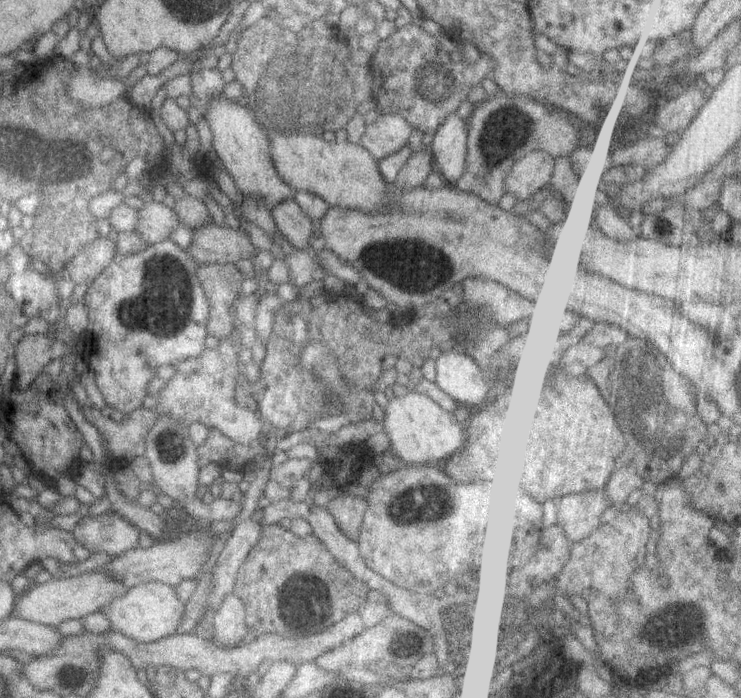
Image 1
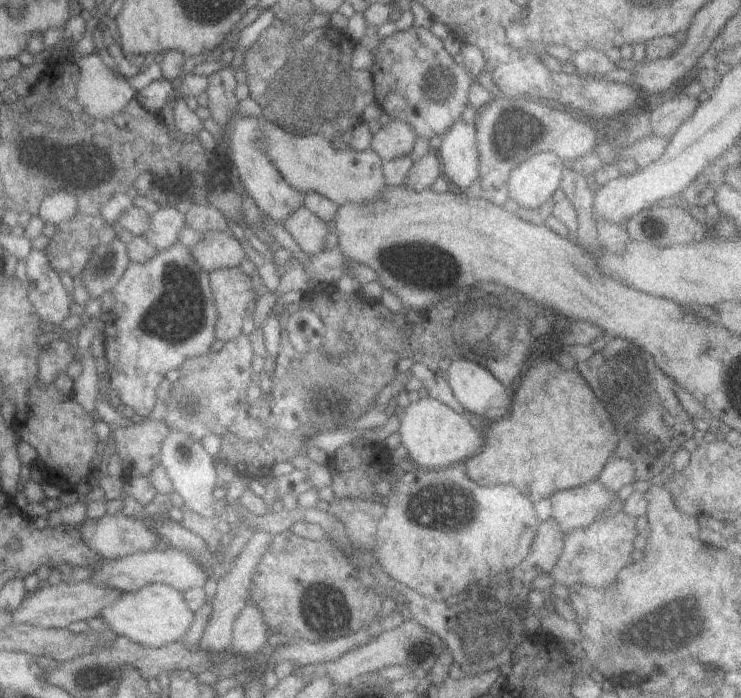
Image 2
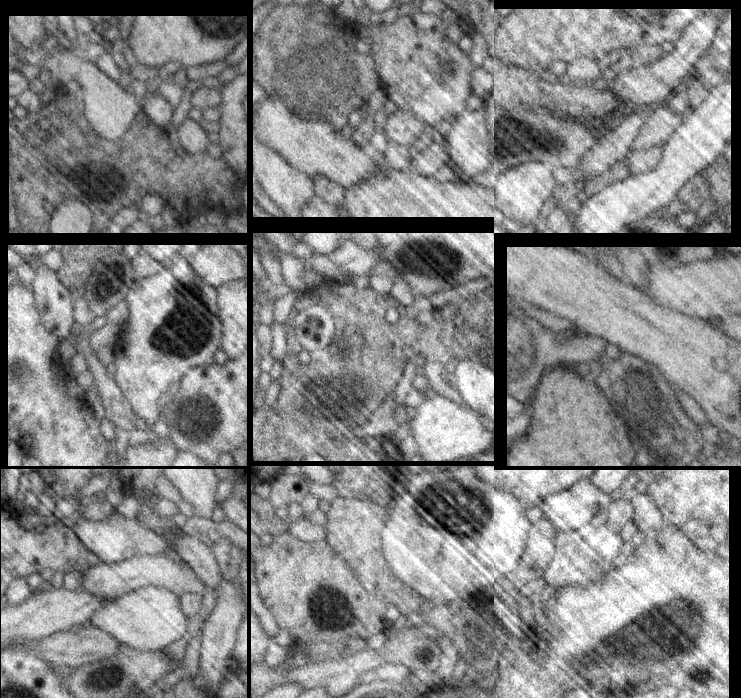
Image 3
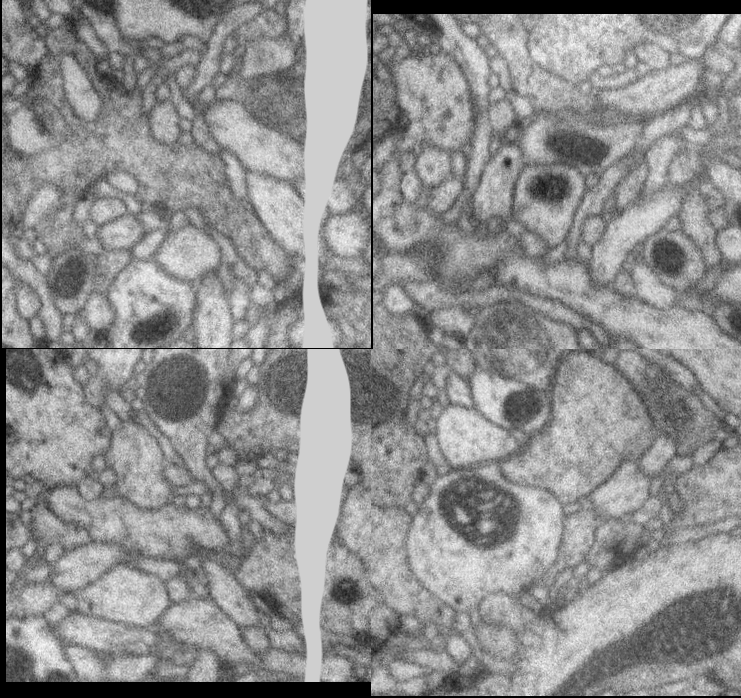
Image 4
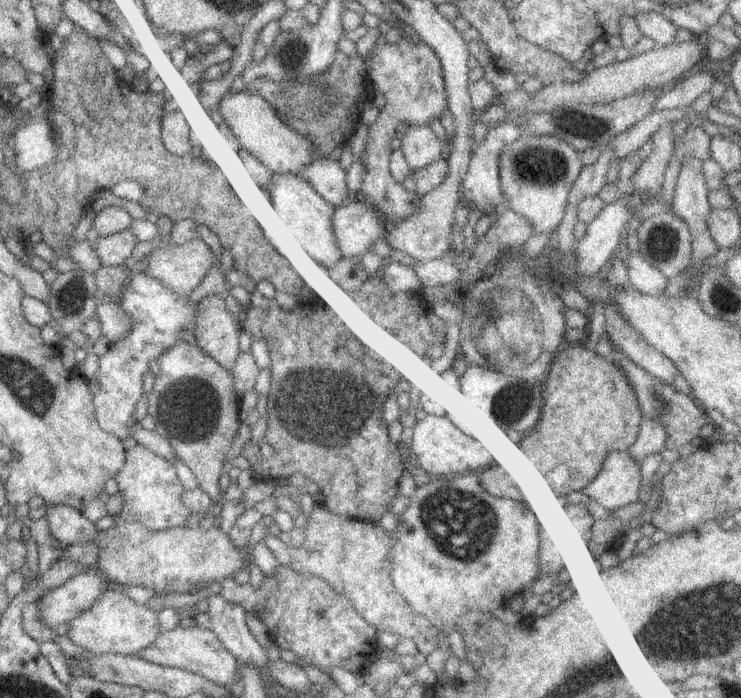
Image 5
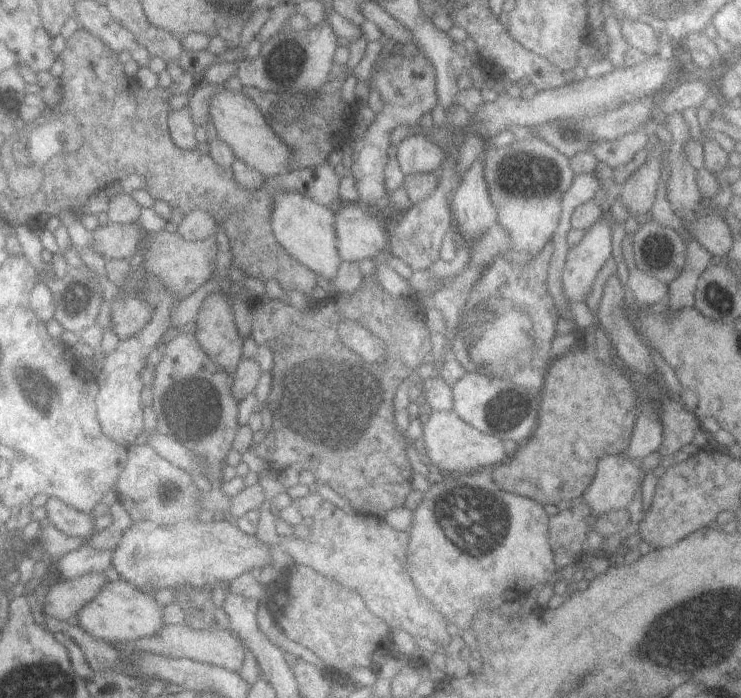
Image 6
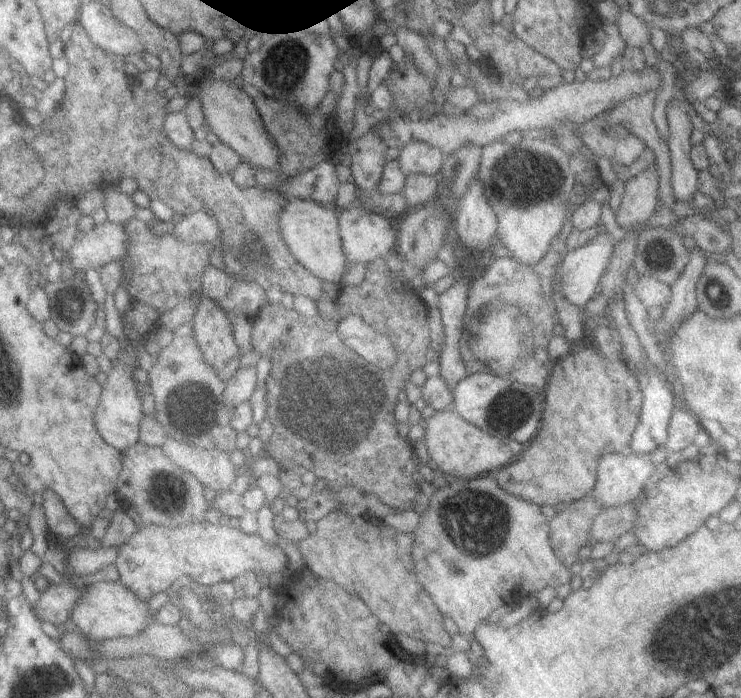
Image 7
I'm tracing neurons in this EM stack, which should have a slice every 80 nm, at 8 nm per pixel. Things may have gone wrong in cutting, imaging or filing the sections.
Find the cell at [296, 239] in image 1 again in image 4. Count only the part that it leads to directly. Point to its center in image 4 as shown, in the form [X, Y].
[347, 234]

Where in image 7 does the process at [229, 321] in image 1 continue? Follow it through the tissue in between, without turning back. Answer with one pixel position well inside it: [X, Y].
[212, 330]

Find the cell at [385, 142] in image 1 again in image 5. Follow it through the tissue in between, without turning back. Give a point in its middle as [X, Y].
[420, 146]

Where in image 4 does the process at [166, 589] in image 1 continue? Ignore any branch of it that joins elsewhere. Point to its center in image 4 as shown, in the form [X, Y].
[125, 595]

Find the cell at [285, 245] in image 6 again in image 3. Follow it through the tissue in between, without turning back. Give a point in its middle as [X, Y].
[289, 190]

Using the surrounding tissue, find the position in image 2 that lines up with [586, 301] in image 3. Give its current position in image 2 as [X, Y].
[574, 288]

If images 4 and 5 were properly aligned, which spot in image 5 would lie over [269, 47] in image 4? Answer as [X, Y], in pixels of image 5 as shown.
[301, 44]

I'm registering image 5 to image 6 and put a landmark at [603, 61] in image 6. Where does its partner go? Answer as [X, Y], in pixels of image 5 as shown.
[616, 51]

